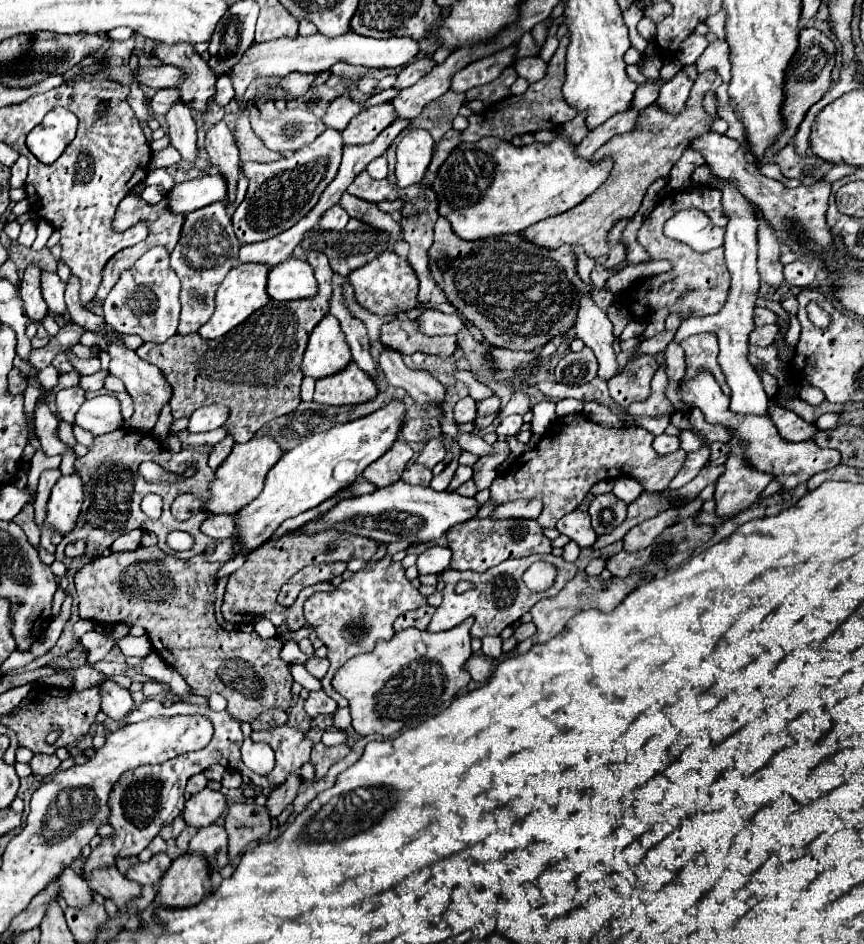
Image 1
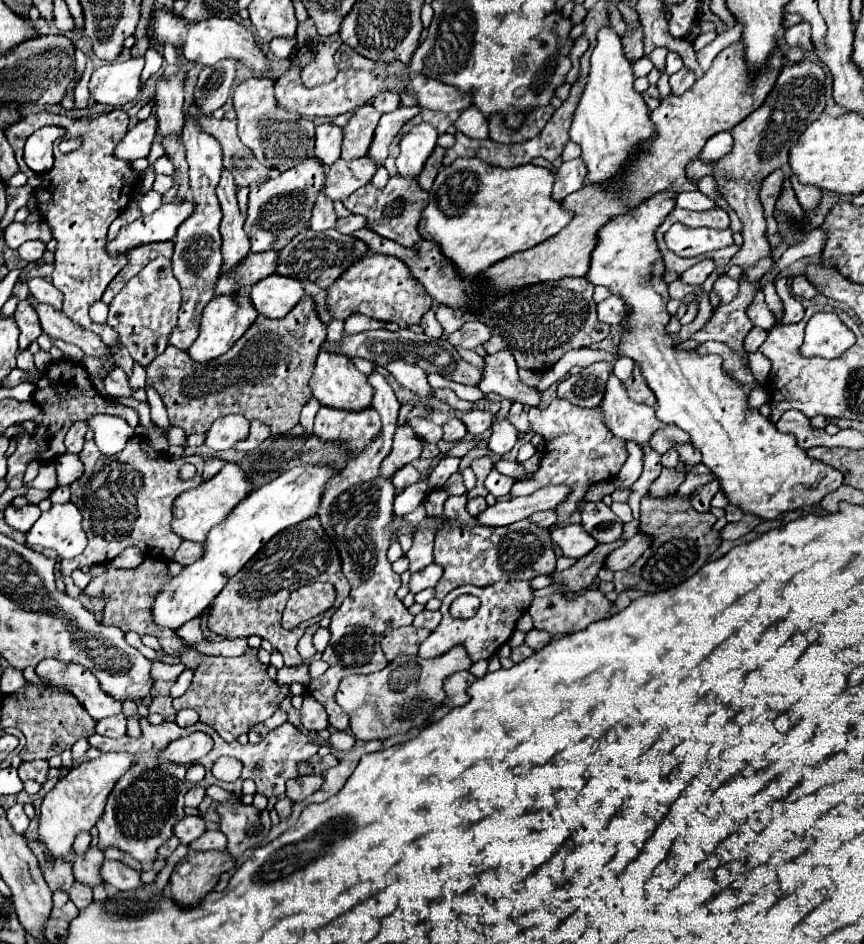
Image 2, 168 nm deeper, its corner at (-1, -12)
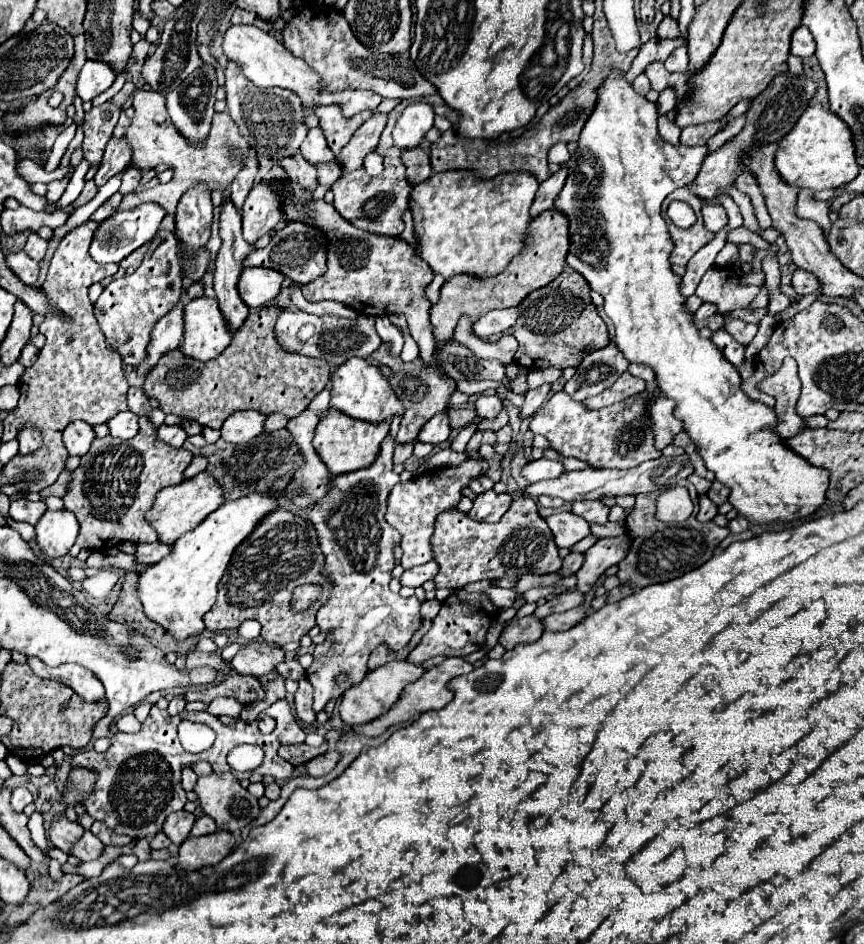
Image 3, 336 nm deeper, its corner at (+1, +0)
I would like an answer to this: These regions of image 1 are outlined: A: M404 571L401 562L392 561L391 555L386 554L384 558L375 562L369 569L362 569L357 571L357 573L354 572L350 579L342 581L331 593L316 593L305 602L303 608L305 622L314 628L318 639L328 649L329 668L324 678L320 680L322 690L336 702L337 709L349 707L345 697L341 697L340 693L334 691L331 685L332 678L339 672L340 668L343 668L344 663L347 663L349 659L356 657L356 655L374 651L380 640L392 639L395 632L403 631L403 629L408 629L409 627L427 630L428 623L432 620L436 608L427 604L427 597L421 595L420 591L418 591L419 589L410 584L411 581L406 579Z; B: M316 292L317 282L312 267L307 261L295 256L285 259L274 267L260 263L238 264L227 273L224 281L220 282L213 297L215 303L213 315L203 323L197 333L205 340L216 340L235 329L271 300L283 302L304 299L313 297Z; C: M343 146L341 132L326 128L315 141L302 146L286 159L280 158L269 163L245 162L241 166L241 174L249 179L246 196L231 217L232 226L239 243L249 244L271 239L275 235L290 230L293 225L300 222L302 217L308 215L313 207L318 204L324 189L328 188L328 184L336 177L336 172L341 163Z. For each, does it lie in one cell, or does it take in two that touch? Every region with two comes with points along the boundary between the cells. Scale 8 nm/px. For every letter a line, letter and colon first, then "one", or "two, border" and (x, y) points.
A: two, border (426, 604), (400, 614), (392, 623), (394, 632)
B: two, border (271, 267), (267, 272), (265, 287), (270, 300)
C: one

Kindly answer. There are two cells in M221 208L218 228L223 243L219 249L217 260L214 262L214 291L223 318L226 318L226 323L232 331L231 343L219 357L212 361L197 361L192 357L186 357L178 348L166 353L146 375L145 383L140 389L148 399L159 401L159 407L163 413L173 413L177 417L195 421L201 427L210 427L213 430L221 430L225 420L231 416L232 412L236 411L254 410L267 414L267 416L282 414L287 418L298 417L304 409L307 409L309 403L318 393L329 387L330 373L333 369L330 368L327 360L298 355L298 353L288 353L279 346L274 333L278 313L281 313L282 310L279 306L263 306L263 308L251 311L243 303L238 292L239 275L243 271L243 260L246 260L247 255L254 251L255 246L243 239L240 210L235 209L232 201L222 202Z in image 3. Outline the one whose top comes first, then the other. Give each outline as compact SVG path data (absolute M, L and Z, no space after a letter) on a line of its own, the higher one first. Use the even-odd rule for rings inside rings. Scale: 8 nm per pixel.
M226 200L222 202L222 211L219 220L219 236L221 237L221 247L219 255L214 262L214 288L219 309L222 311L223 318L226 318L226 323L229 326L232 334L238 332L244 321L247 320L251 310L243 303L242 297L238 292L239 275L243 271L243 260L246 260L247 255L253 252L255 246L247 243L242 237L242 218L240 210L235 209L232 201Z
M263 306L258 310L252 310L242 328L232 334L229 346L212 361L197 361L192 357L186 357L178 348L166 353L146 375L145 383L140 389L148 399L159 401L163 413L173 413L177 417L195 421L201 427L210 427L213 430L221 430L225 420L236 411L254 410L267 416L282 414L287 418L298 417L318 393L329 387L330 373L333 369L327 360L288 353L279 346L274 326L281 310L279 306Z

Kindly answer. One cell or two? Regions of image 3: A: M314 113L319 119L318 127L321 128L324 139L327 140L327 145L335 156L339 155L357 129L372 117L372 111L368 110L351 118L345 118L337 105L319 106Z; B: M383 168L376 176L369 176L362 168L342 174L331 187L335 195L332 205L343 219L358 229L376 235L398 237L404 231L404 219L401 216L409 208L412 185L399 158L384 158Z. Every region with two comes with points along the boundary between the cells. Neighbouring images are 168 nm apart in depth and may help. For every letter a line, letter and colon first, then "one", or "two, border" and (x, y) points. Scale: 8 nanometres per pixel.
A: one
B: one

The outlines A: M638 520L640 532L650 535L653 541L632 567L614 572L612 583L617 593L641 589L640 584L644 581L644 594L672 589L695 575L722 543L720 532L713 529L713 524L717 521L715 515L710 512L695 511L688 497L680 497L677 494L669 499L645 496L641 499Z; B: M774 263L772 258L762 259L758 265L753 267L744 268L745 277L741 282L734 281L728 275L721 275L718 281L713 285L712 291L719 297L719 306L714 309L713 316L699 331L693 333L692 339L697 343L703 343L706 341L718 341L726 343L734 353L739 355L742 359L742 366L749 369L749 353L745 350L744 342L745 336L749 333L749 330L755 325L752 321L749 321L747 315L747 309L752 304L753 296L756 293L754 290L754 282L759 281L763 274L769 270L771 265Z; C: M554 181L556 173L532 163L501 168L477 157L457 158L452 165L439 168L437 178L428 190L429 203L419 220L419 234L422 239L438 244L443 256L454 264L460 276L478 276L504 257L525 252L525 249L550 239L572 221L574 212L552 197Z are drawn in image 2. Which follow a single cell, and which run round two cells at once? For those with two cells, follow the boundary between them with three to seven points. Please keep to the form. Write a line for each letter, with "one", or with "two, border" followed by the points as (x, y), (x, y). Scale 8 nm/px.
A: one
B: two, border (738, 282), (736, 295), (727, 303), (719, 305)
C: one

